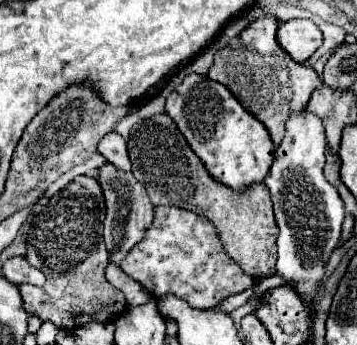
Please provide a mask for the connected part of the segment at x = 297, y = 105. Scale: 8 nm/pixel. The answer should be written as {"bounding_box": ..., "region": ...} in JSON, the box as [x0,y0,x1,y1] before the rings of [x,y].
{"bounding_box":[209,18,323,148],"region":[[[257,18],[249,28],[243,30],[237,38],[229,42],[227,48],[215,54],[213,66],[209,68],[209,78],[227,86],[239,104],[251,112],[271,134],[273,144],[279,148],[285,138],[285,122],[291,114],[305,110],[311,92],[317,86],[323,86],[323,80],[317,72],[305,64],[297,64],[281,50],[275,40],[277,20],[275,18]]]}

